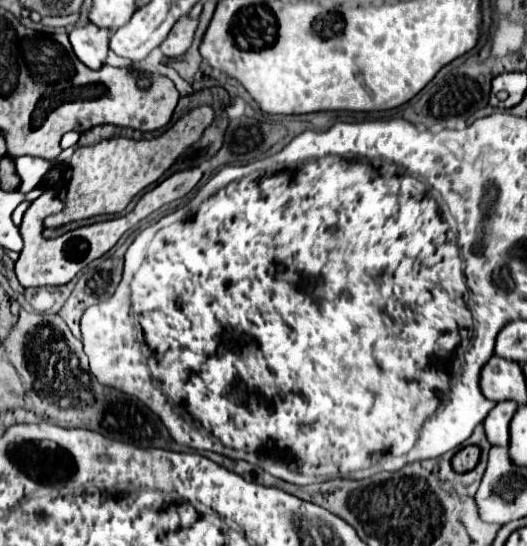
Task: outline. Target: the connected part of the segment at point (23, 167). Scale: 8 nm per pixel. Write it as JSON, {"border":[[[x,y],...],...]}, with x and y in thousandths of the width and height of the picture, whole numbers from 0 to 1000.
{"border":[[[34,288],[30,291],[30,313],[42,328],[38,350],[61,350],[65,342],[72,342],[83,328],[83,321],[91,317],[91,299],[68,288]]]}

